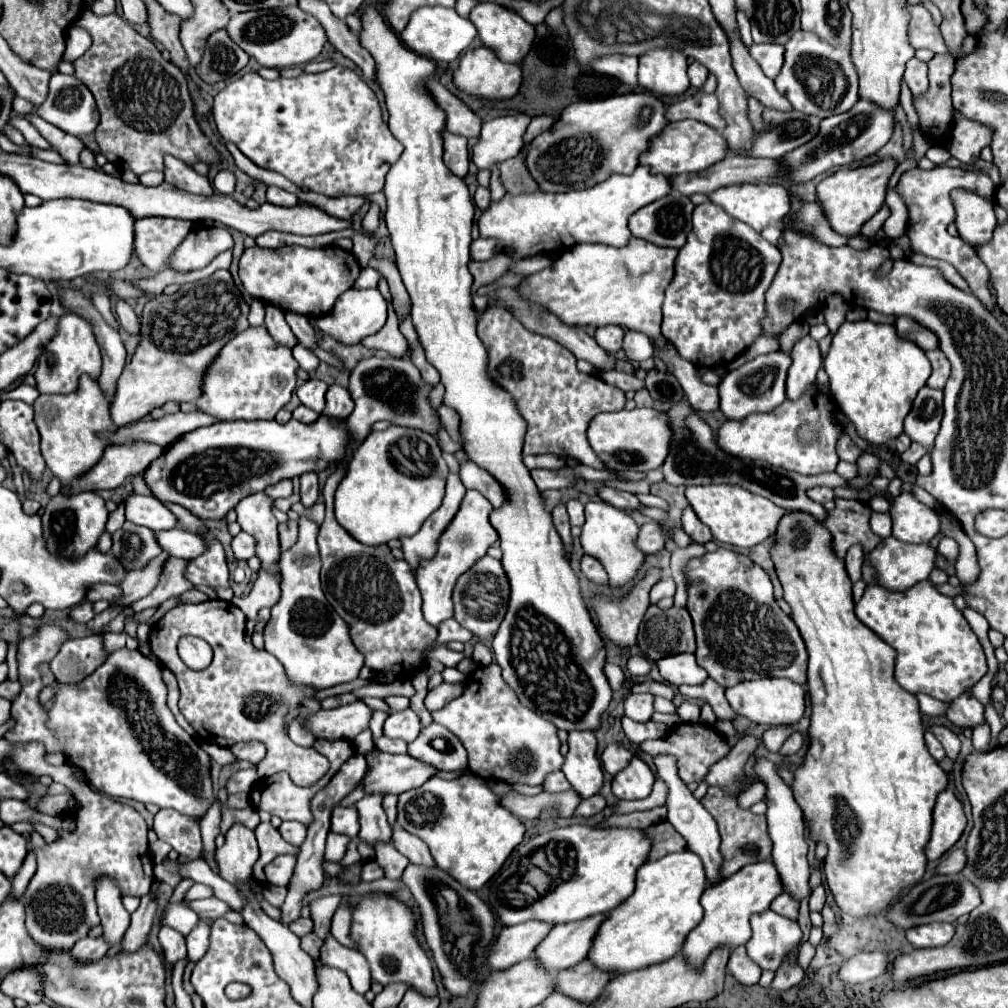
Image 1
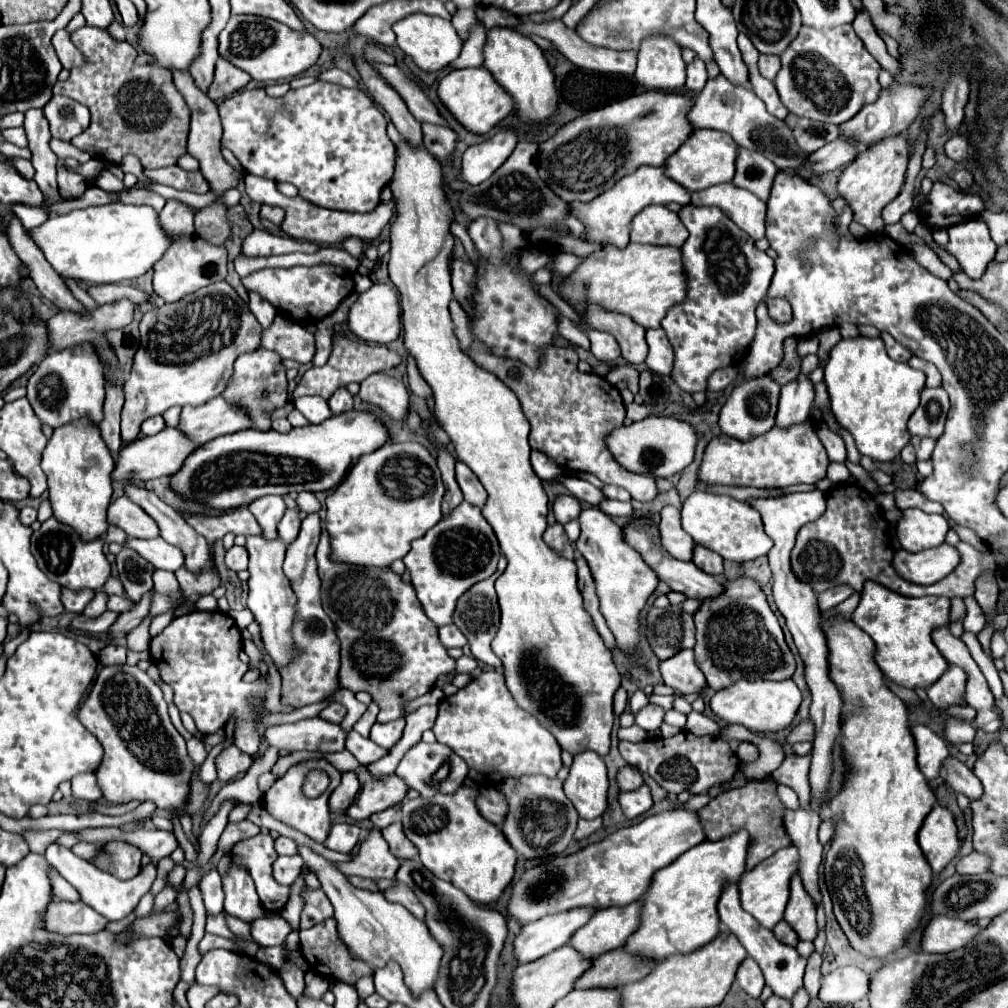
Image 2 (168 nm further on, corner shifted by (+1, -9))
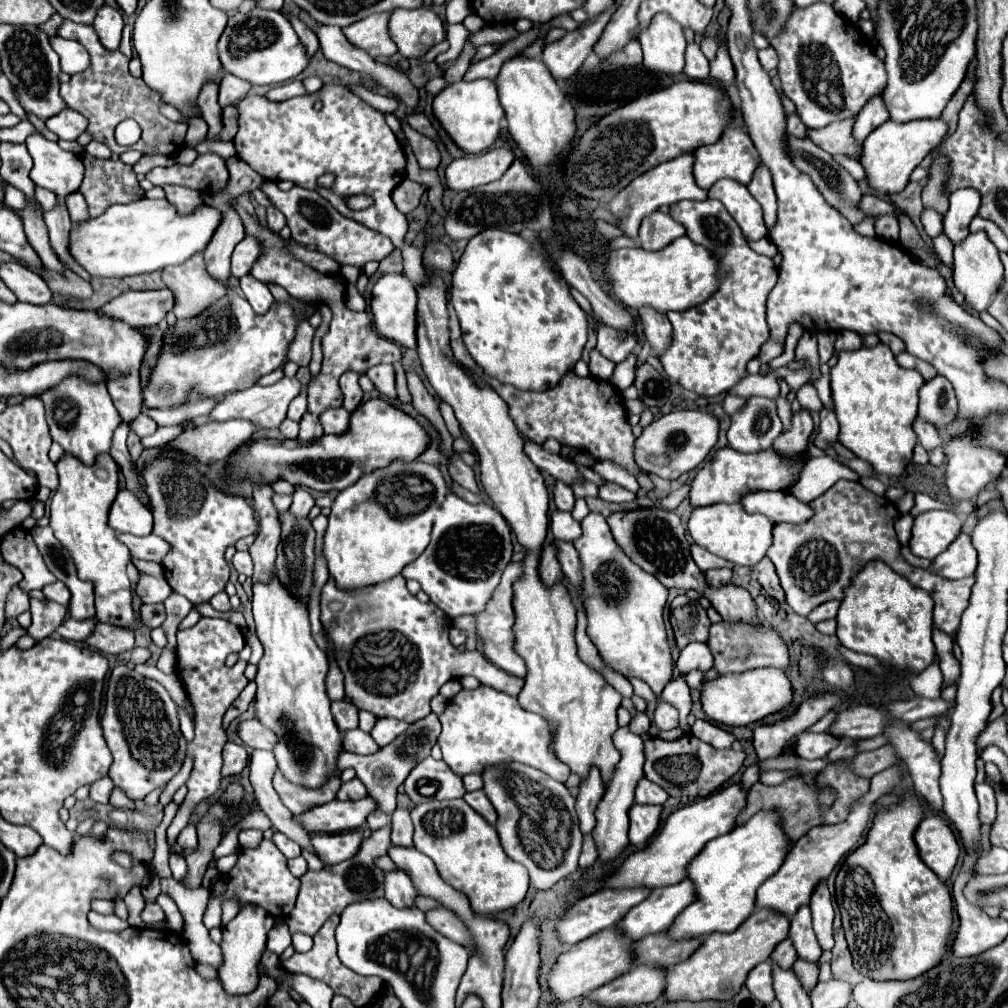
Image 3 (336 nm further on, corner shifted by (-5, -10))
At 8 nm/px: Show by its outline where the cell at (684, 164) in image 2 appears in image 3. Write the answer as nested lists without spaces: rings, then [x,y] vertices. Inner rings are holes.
[[[726,128],[718,142],[708,144],[708,146],[700,146],[694,152],[694,180],[704,190],[708,190],[716,180],[722,180],[722,178],[732,178],[740,184],[748,184],[758,162],[760,162],[760,156],[752,144],[748,132],[742,128],[734,128],[734,130]]]

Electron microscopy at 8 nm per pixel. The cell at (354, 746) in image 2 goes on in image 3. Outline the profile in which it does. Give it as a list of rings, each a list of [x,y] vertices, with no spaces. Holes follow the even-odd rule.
[[[360,728],[356,730],[348,730],[344,734],[344,750],[346,752],[354,752],[354,754],[374,754],[380,750],[380,746],[374,742],[374,738],[366,732],[362,732]]]

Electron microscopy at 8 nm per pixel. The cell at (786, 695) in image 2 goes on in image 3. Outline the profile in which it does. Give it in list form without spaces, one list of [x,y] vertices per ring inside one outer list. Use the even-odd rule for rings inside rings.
[[[756,668],[742,674],[718,676],[702,684],[702,708],[706,716],[724,726],[748,726],[770,714],[782,712],[794,700],[794,688],[784,672],[770,668]]]

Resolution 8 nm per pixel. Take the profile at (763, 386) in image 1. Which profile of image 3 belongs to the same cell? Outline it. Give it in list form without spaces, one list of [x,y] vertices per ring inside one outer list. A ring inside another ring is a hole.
[[[750,396],[750,398],[746,398],[744,408],[730,416],[728,444],[738,452],[760,452],[760,450],[772,448],[772,444],[780,432],[782,432],[782,420],[776,412],[776,402],[770,398],[764,398],[764,396]]]

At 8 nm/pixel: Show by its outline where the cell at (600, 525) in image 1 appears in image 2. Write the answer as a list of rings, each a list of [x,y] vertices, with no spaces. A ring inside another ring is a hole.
[[[598,507],[584,509],[580,513],[582,533],[576,541],[576,549],[588,561],[596,583],[596,595],[600,599],[600,613],[604,615],[610,631],[616,637],[616,645],[622,653],[632,655],[638,651],[640,643],[640,613],[648,597],[658,587],[656,573],[642,561],[640,553],[634,551],[622,537],[622,529]]]

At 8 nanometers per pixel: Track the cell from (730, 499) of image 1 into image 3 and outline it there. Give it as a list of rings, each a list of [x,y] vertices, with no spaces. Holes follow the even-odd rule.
[[[742,504],[698,506],[692,510],[688,520],[688,530],[696,544],[738,566],[754,566],[766,556],[772,544],[772,528],[774,524],[770,518],[762,514],[748,514]]]

